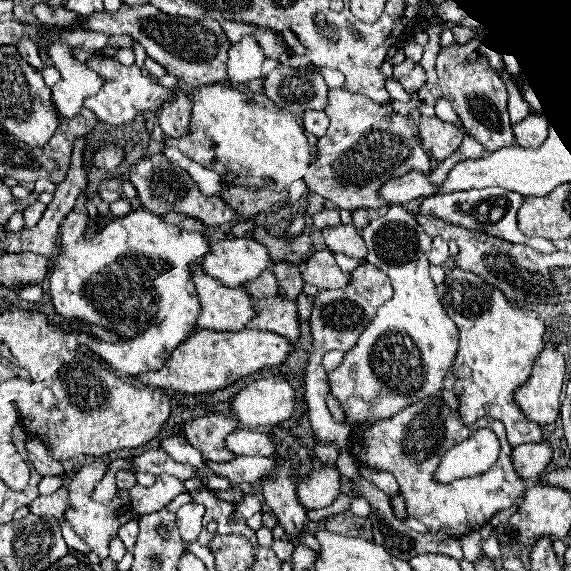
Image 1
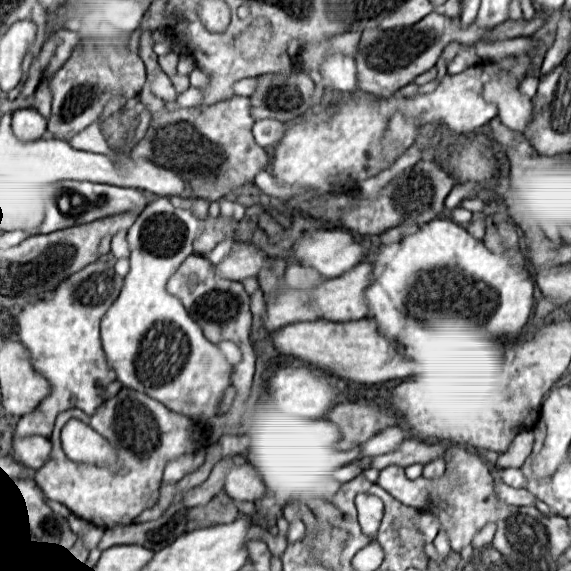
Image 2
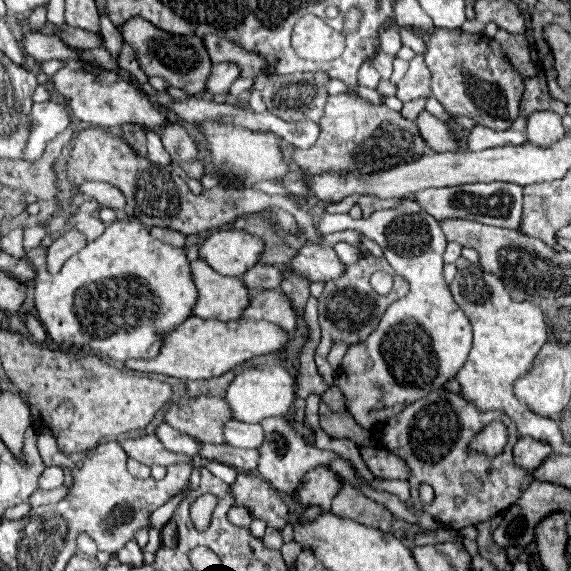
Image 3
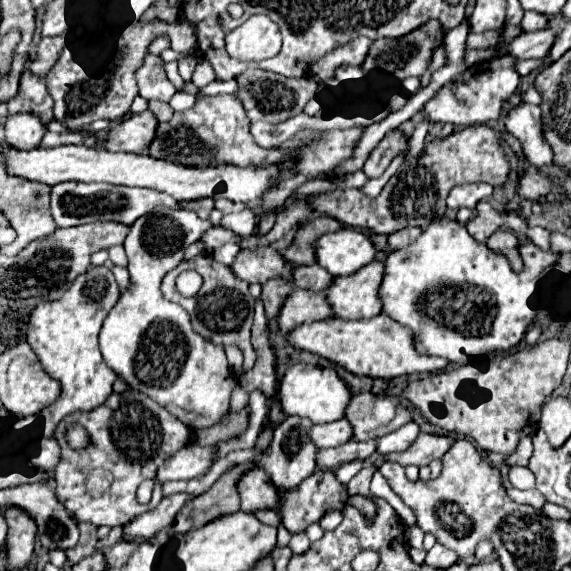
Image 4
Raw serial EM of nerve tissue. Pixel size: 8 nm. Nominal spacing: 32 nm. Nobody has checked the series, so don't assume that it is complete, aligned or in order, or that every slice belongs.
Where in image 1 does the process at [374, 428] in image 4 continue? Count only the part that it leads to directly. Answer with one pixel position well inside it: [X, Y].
[207, 434]

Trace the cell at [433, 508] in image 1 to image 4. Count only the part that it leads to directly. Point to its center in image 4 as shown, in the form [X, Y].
[131, 434]

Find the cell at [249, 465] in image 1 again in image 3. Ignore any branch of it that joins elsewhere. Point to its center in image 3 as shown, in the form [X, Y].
[246, 460]

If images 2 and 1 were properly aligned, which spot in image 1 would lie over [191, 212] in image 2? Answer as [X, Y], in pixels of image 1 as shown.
[368, 221]

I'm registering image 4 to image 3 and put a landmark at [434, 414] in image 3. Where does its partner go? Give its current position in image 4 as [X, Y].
[136, 414]

